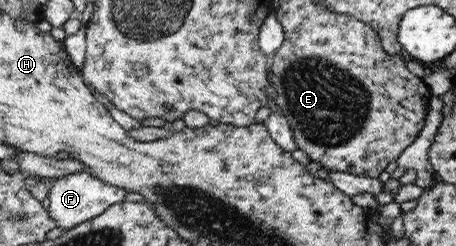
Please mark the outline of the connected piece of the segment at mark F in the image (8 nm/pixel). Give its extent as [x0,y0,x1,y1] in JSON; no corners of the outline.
[47,172,127,229]

